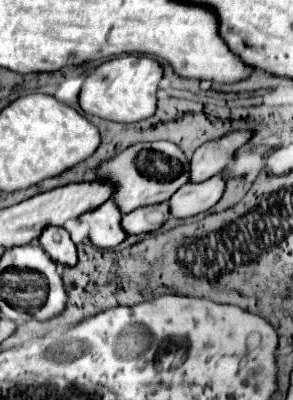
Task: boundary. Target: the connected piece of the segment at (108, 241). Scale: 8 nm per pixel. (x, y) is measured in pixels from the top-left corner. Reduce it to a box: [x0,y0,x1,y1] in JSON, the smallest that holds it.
[77,200,127,248]

